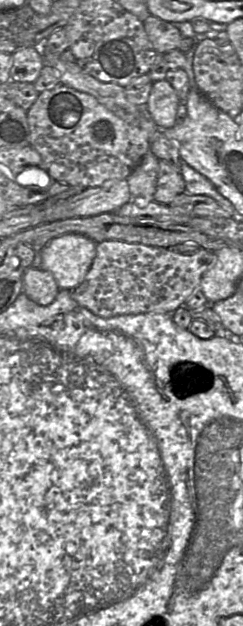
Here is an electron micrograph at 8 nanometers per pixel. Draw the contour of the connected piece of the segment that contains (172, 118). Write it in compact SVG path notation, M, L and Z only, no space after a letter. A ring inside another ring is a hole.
M164 79L153 83L146 108L160 129L168 129L177 123L176 113L180 103L177 92Z

